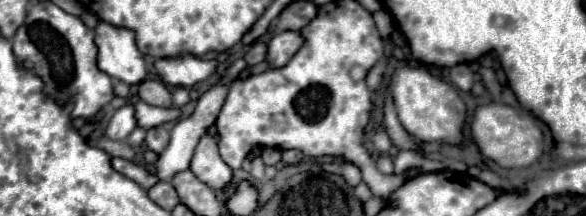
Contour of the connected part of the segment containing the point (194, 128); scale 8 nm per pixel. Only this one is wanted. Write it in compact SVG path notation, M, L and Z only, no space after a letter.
M245 59L233 61L233 63L223 71L219 83L215 83L209 91L205 91L205 93L199 97L197 107L195 107L195 113L193 113L191 117L179 121L179 123L173 127L173 131L171 131L171 141L169 141L167 149L159 155L159 161L155 163L155 167L157 167L157 177L159 177L161 181L169 181L175 173L189 169L189 163L191 163L195 145L199 143L199 137L215 123L215 119L217 119L217 115L219 115L219 111L221 111L221 107L223 107L223 103L225 103L225 97L227 97L227 93L229 93L229 87L233 85L233 81L239 79L239 75L241 75L241 71L243 71L245 67L247 67Z

